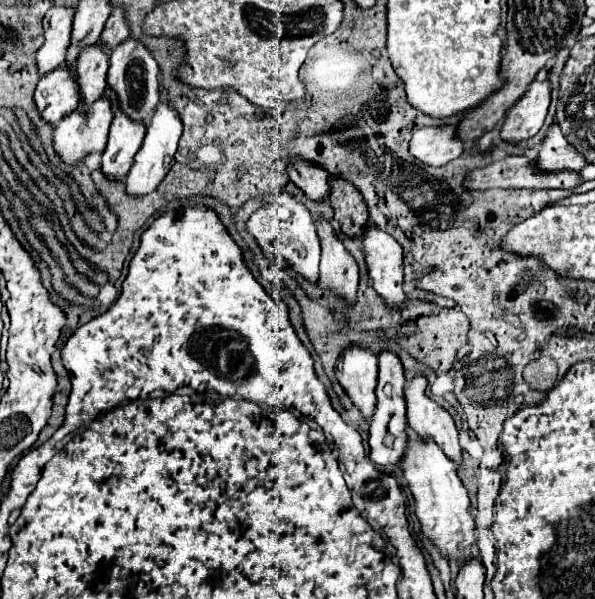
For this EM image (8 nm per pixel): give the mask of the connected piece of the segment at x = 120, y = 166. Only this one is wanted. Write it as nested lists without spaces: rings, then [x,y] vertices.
[[[109,88],[105,90],[105,96],[109,96],[109,100],[111,100],[115,116],[113,116],[113,124],[109,130],[107,148],[103,152],[101,170],[107,176],[107,180],[121,182],[127,178],[127,174],[133,166],[133,158],[135,158],[137,150],[141,148],[141,142],[145,138],[145,126],[129,120],[123,112],[119,112],[115,96],[113,96],[113,92],[109,92]]]

